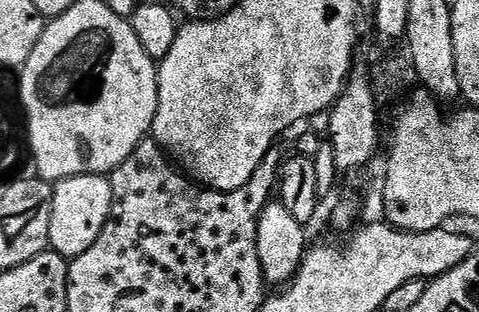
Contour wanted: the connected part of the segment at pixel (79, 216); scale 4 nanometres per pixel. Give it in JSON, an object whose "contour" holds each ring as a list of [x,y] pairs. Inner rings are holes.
{"contour":[[[98,171],[69,173],[53,182],[50,195],[50,222],[48,223],[49,248],[62,257],[73,259],[96,241],[104,229],[116,194],[110,186],[109,176]]]}

